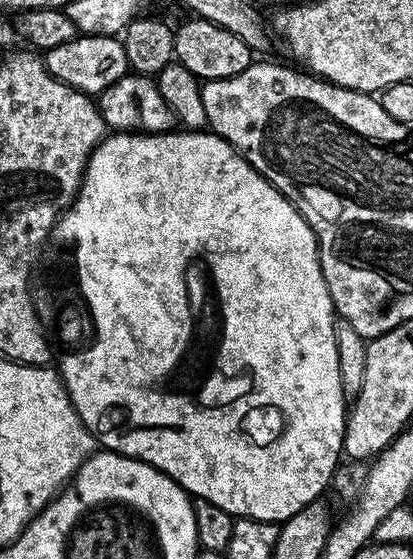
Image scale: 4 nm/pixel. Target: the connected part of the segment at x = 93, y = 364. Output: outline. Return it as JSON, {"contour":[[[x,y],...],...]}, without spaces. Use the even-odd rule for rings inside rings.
{"contour":[[[175,130],[172,132],[151,132],[149,134],[114,132],[107,134],[90,153],[86,163],[86,173],[82,175],[82,185],[78,187],[77,196],[74,197],[69,208],[59,216],[55,228],[50,231],[49,241],[44,248],[44,264],[45,260],[46,269],[43,270],[42,277],[40,277],[40,272],[32,288],[34,309],[38,315],[38,321],[45,328],[47,337],[56,349],[56,368],[61,375],[63,386],[68,390],[72,406],[76,410],[76,414],[80,414],[86,429],[93,434],[95,441],[103,449],[118,452],[122,456],[131,456],[134,460],[148,462],[156,470],[168,474],[168,478],[175,480],[184,491],[190,493],[191,497],[216,502],[216,506],[220,506],[220,510],[228,510],[230,515],[235,518],[247,516],[249,520],[281,522],[292,518],[292,514],[304,510],[304,506],[315,503],[321,497],[318,495],[325,488],[331,487],[334,469],[338,467],[340,457],[343,455],[342,435],[346,429],[348,397],[340,386],[340,364],[339,359],[336,358],[334,334],[336,313],[332,298],[328,294],[328,282],[324,280],[322,263],[318,257],[318,239],[312,230],[312,226],[308,226],[308,222],[298,213],[294,203],[288,200],[284,194],[280,194],[280,190],[276,190],[276,186],[272,186],[272,182],[265,180],[227,140],[209,130]],[[190,256],[206,256],[206,260],[210,260],[210,268],[214,268],[214,288],[206,288],[206,292],[218,292],[218,304],[222,304],[222,308],[218,308],[218,312],[206,312],[206,308],[202,308],[202,300],[198,300],[198,296],[202,296],[202,288],[190,288],[190,292],[186,292],[186,264],[190,264]],[[194,312],[202,312],[202,316],[222,316],[222,320],[226,320],[226,340],[222,340],[222,344],[218,344],[218,356],[214,356],[214,364],[218,364],[218,376],[214,376],[214,380],[206,380],[206,388],[182,388],[182,396],[166,396],[166,391],[162,389],[162,384],[166,381],[166,372],[170,372],[170,368],[174,368],[174,360],[178,360],[178,356],[182,356],[182,348],[186,348],[186,344],[190,344],[190,328],[194,328],[194,320],[190,320],[190,316],[194,316]]]}

